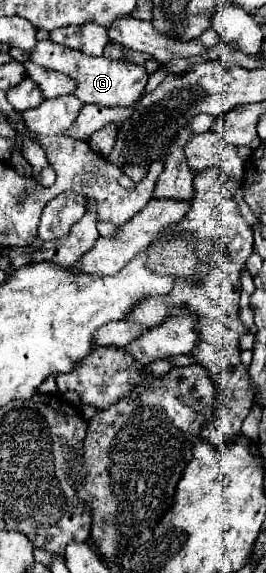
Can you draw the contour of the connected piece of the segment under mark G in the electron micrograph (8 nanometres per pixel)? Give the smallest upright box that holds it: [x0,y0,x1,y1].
[31,41,149,107]

